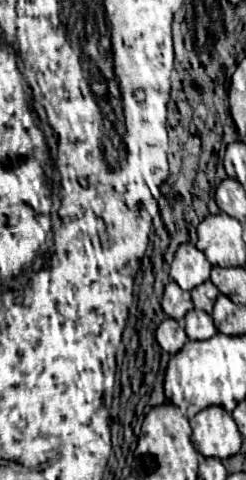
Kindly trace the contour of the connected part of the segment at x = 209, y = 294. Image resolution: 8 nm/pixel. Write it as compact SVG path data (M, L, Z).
M205 281L205 283L201 283L199 287L195 287L195 289L191 291L195 309L203 309L203 311L207 311L207 313L213 311L213 303L215 303L217 295L219 295L219 291L217 291L217 287L215 287L211 281Z

